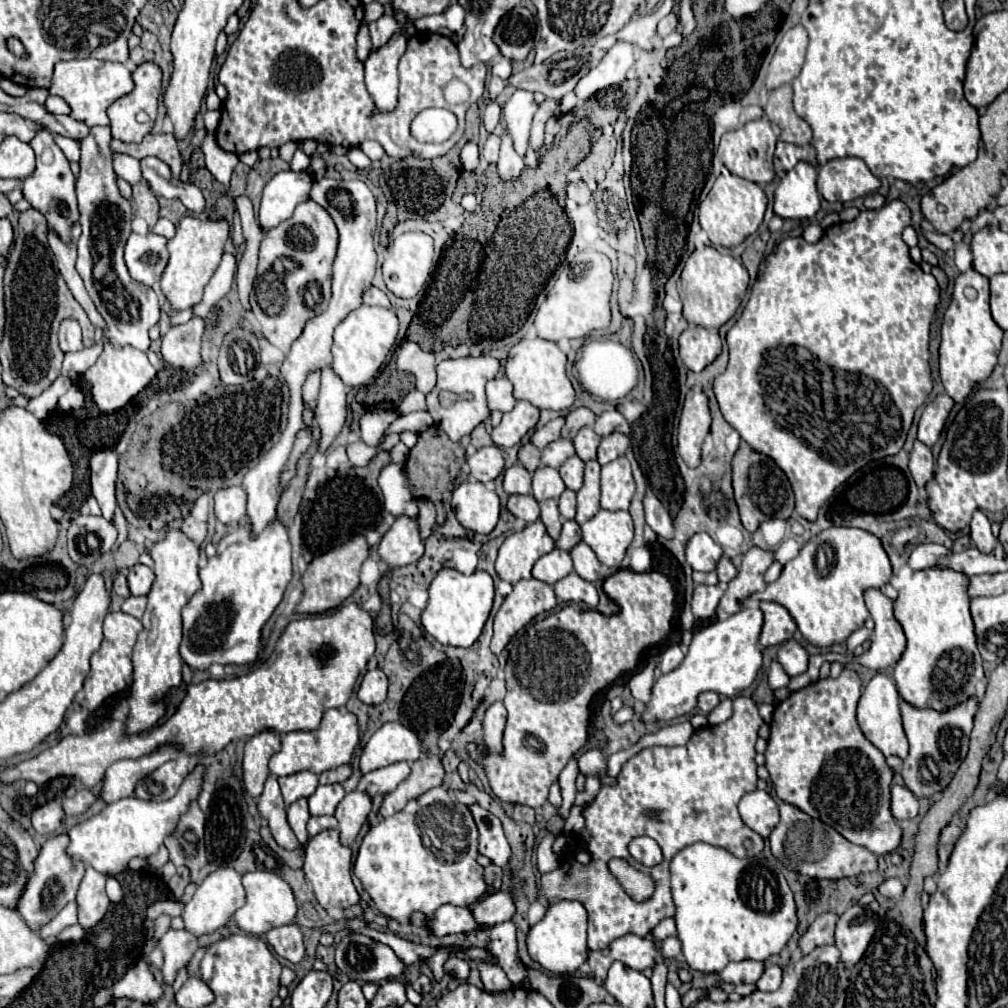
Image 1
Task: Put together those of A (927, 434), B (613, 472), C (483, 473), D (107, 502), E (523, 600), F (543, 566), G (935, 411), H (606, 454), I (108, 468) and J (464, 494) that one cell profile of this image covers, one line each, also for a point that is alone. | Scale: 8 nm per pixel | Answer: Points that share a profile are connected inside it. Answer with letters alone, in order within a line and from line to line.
A G
B
C
D I
E
F
H
J

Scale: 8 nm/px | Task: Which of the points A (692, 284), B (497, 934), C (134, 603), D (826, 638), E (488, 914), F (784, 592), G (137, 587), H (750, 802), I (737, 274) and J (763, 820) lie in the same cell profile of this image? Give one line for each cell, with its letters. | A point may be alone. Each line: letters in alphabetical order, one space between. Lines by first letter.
A I
B
C
D F
E
G
H J

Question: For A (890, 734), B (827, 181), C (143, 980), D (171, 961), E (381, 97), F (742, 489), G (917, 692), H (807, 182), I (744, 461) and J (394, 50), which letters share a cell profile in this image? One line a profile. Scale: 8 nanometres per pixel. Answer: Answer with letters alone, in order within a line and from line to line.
A
B
C
D
E J
F I
G
H

